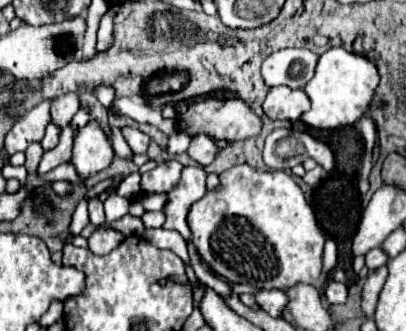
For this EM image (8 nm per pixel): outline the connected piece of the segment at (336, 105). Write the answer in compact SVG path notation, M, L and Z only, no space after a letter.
M332 47L324 55L320 55L316 73L312 81L306 83L304 91L310 97L312 107L308 113L302 115L302 121L314 129L338 129L354 125L368 109L372 109L378 85L380 73L368 57L354 51L346 51L344 47Z

